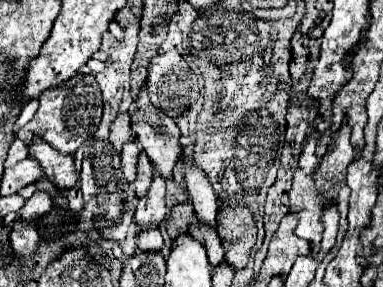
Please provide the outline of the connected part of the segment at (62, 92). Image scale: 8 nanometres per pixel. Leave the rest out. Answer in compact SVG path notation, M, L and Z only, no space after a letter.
M77 74L63 86L49 88L39 96L37 114L17 132L17 138L23 140L25 146L31 146L35 138L41 138L61 154L75 154L85 140L91 140L95 136L101 124L101 116L103 116L103 98L95 78L91 74Z

